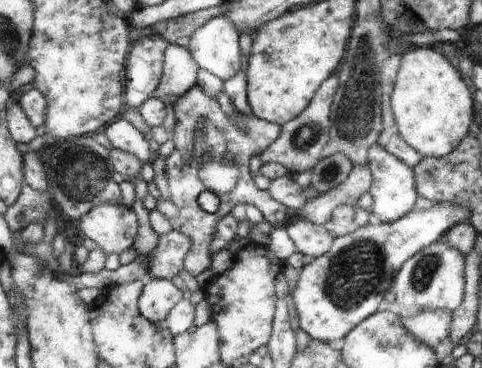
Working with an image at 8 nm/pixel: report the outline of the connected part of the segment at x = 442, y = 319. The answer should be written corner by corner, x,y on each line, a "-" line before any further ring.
424,309
417,315
399,317
400,324
411,336
430,348
436,348
448,338
452,312
446,309

